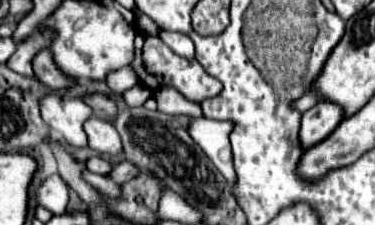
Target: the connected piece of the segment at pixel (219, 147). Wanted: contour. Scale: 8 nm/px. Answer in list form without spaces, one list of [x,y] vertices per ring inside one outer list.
[[[196,118],[190,124],[190,136],[206,152],[206,156],[214,162],[214,166],[222,172],[230,188],[232,182],[236,182],[236,174],[232,168],[232,152],[228,142],[232,126],[234,126],[232,120],[212,120],[212,118]]]

